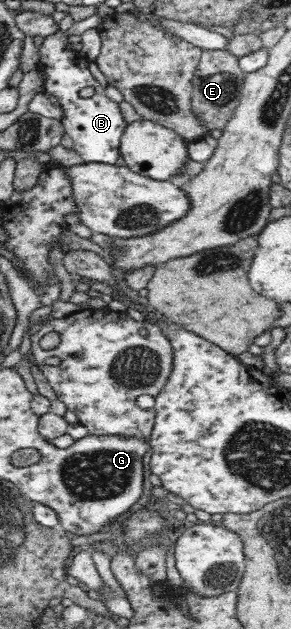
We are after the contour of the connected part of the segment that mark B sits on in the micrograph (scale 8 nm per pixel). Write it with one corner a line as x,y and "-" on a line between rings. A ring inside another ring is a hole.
58,32
44,38
44,44
39,49
41,58
38,70
46,73
46,92
58,97
64,107
61,121
73,140
73,149
76,153
82,156
85,163
102,162
114,165
120,157
121,136
127,122
123,119
119,104
107,96
105,86
100,86
88,71
89,60
82,53
67,50
70,35
69,32
64,34
-
86,87
93,88
94,94
89,98
81,98
79,92

